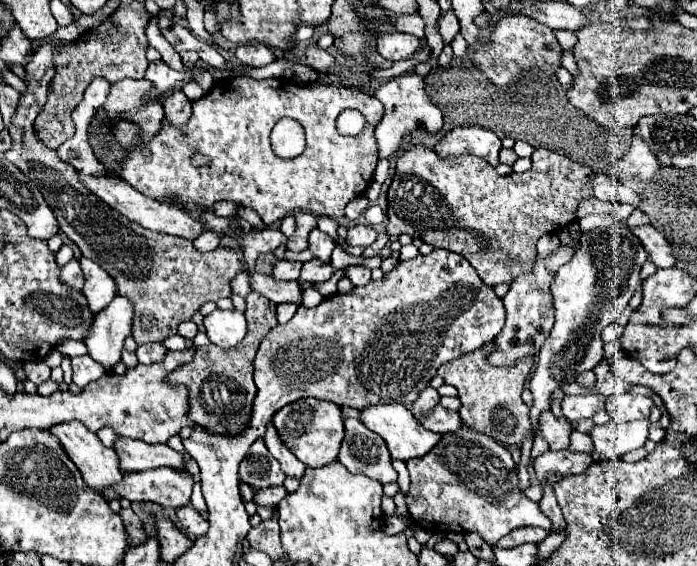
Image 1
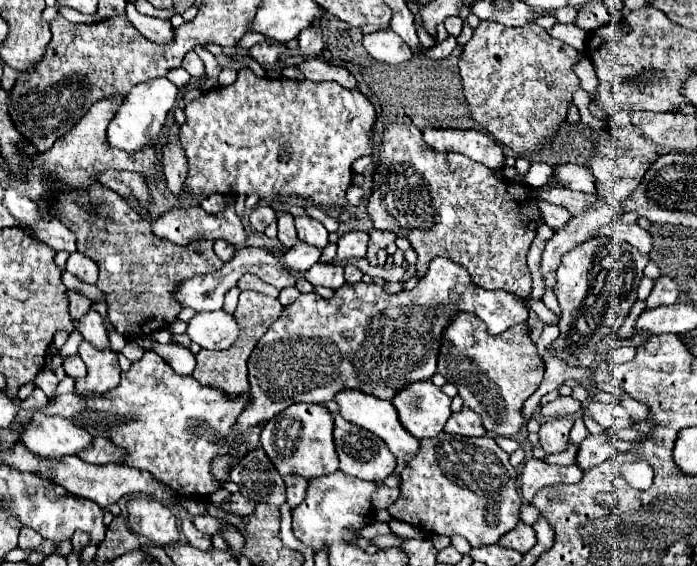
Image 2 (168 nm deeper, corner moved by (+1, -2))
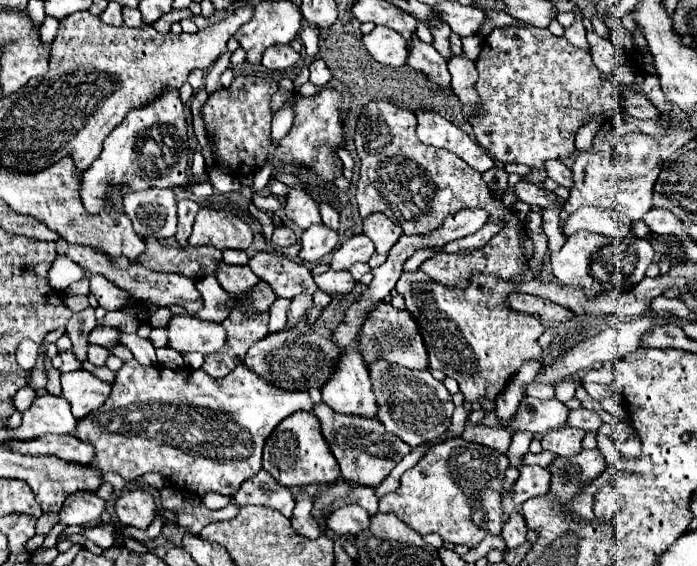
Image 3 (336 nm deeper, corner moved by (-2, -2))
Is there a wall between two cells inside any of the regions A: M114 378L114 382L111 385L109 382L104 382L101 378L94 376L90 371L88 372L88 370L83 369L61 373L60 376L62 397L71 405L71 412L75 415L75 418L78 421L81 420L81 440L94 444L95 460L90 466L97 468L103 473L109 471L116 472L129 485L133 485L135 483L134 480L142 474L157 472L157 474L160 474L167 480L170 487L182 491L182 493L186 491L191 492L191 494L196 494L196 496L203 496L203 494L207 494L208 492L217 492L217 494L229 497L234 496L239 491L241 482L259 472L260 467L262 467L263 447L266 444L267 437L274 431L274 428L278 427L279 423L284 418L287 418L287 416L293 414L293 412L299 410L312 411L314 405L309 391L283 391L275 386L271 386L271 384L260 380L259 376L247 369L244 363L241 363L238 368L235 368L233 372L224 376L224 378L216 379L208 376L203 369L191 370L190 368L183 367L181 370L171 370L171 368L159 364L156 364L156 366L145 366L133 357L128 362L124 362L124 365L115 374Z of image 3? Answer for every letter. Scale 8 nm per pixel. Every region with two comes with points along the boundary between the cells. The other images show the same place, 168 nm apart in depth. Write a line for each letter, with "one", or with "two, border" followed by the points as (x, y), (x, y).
A: two, border (112, 385), (111, 393), (106, 400), (80, 419)

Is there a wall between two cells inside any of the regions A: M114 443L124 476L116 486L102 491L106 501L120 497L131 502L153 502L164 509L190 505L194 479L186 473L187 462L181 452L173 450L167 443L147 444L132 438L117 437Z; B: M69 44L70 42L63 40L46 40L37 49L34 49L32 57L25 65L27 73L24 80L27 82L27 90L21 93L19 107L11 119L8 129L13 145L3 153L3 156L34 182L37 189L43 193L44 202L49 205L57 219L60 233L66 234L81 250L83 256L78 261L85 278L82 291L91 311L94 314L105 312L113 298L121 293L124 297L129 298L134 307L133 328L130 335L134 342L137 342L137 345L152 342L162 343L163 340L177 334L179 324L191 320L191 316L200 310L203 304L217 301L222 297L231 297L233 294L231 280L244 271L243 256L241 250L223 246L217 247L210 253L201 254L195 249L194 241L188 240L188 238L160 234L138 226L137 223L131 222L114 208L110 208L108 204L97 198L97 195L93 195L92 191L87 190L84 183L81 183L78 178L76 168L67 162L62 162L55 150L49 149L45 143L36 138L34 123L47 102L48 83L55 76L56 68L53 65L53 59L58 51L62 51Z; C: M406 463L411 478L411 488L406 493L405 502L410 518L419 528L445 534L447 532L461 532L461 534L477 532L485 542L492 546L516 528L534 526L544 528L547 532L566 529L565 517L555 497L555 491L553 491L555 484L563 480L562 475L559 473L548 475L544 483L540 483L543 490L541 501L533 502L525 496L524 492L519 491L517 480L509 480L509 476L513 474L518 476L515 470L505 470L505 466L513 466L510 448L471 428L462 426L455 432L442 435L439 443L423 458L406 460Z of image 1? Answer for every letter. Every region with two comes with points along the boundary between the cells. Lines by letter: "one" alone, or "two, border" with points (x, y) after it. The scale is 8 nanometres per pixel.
A: two, border (185, 471), (179, 468), (159, 466), (143, 471), (124, 473)
B: two, border (83, 256), (98, 263), (113, 279), (116, 289), (120, 292)
C: two, border (539, 503), (538, 507), (552, 523), (552, 530)

